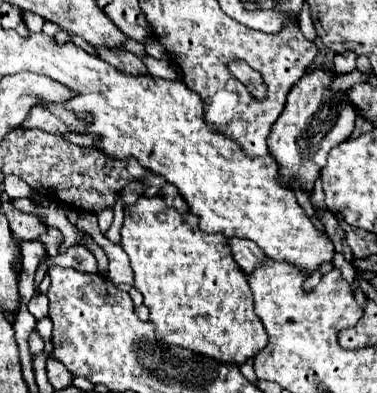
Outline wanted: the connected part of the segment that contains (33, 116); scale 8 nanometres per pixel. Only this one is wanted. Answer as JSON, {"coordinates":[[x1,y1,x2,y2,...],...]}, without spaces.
{"coordinates":[[33,106,27,120,21,124,21,128,39,128,43,132,49,134,63,134,63,132,71,132,67,130,67,126,63,126,63,122,59,122,59,118,55,118,49,110,43,110,41,106]]}

